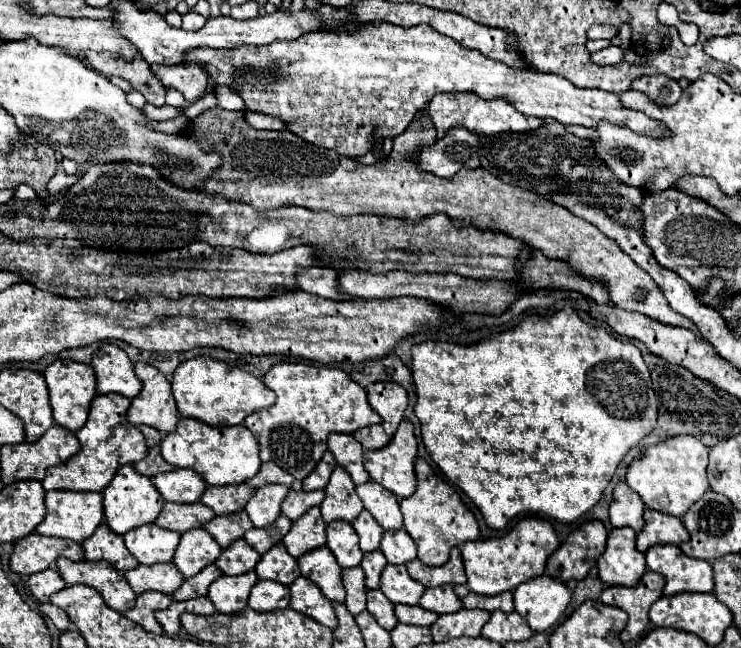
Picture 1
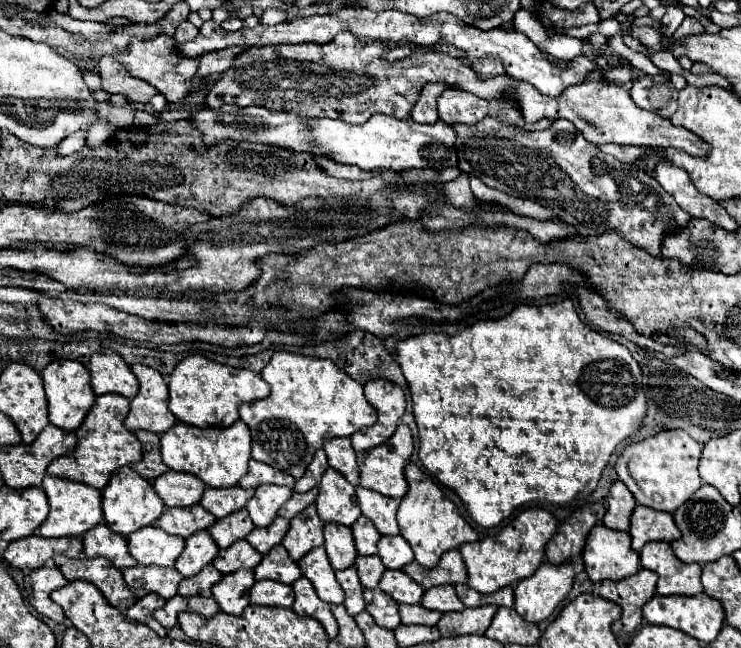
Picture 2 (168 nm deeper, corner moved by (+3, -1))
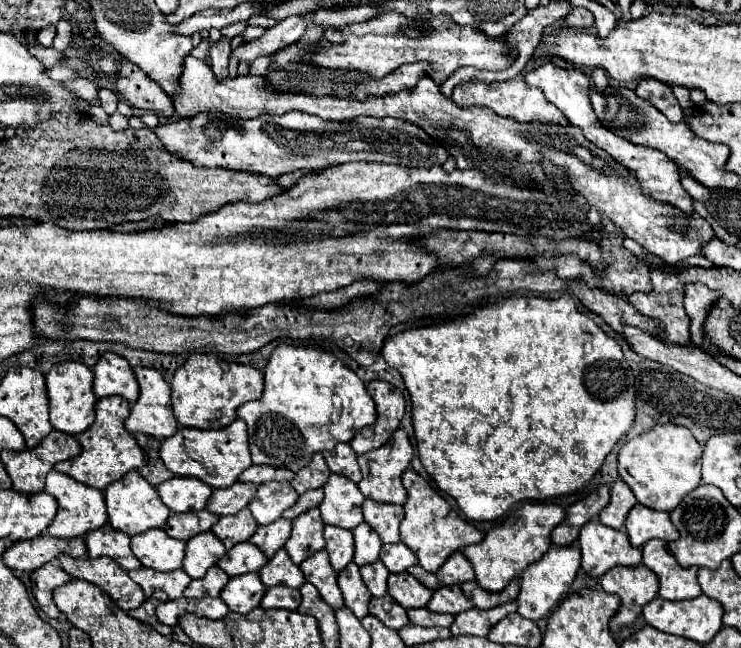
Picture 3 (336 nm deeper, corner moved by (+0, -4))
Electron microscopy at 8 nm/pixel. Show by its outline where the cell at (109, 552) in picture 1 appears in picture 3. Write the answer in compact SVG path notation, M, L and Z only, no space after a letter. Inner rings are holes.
M105 524L85 536L89 558L109 556L115 562L119 562L119 566L123 570L137 570L137 568L141 568L141 562L133 556L129 542L131 542L131 538L125 532L119 532L109 524Z

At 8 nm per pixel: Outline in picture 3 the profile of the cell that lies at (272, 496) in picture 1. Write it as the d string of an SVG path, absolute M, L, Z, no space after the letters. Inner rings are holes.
M265 482L249 502L249 510L259 524L271 524L283 514L283 510L293 506L297 498L299 494L289 482Z

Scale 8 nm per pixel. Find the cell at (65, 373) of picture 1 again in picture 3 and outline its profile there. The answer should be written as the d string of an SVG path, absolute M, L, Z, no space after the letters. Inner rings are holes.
M59 362L51 368L51 372L45 376L47 380L47 394L49 394L49 414L51 414L51 424L59 432L77 436L83 432L91 422L95 420L95 402L97 396L93 394L93 372L81 364L81 362Z

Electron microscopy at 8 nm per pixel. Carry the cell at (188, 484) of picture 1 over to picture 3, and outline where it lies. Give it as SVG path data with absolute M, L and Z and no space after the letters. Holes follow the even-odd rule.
M177 476L157 486L157 492L169 510L189 512L189 510L203 510L213 488L197 478Z

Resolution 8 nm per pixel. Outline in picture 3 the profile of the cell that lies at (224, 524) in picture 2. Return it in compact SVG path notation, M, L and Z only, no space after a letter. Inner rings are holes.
M243 508L239 514L221 516L211 532L217 538L221 538L221 542L225 544L227 550L231 550L231 546L249 540L255 534L255 530L257 530L257 522L251 516L251 510Z

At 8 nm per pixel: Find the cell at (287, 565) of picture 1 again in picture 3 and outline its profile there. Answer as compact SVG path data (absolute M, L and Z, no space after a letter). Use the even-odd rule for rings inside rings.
M283 548L259 570L259 576L265 586L283 584L289 588L301 588L305 584L301 568L291 562L289 554Z

